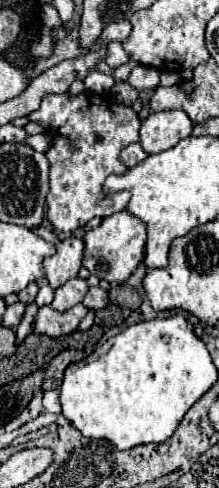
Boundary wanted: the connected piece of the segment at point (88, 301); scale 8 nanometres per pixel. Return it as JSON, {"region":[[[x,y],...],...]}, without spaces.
{"region":[[[99,286],[89,288],[83,304],[85,304],[87,308],[91,308],[91,310],[101,310],[101,308],[105,308],[105,306],[107,306],[107,290],[103,290],[103,288],[99,288]]]}

